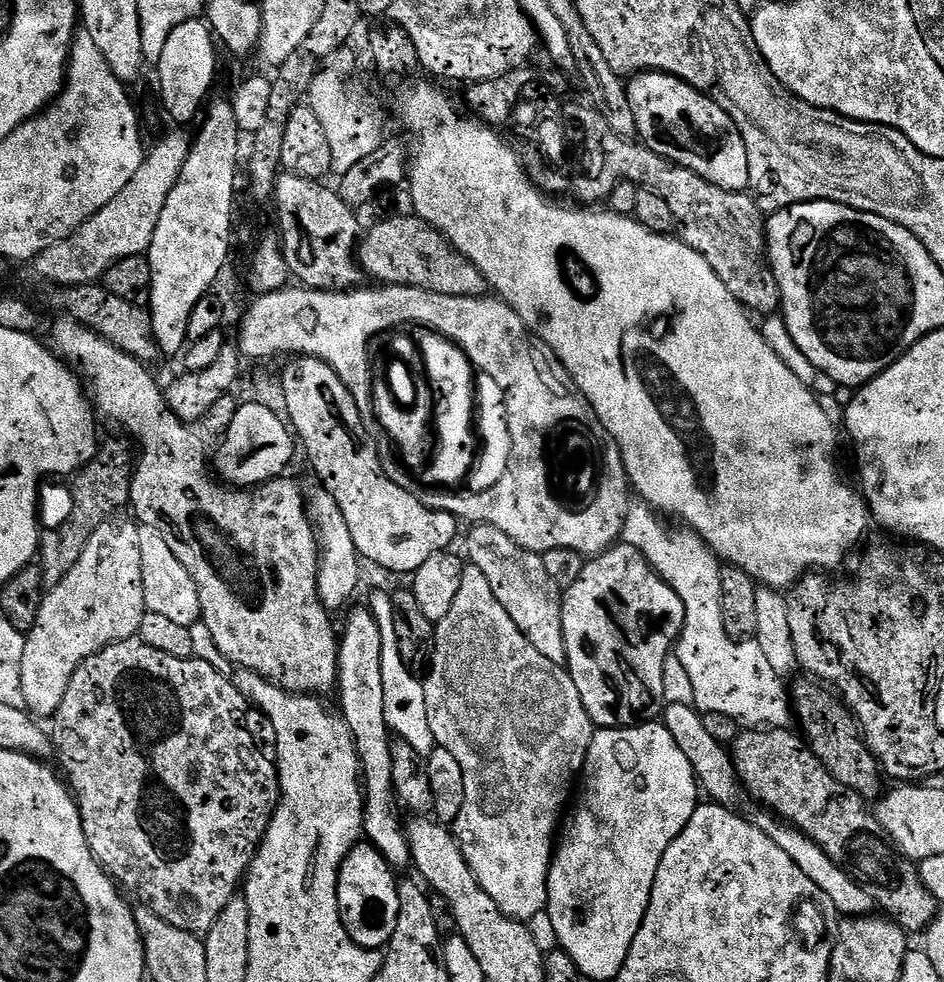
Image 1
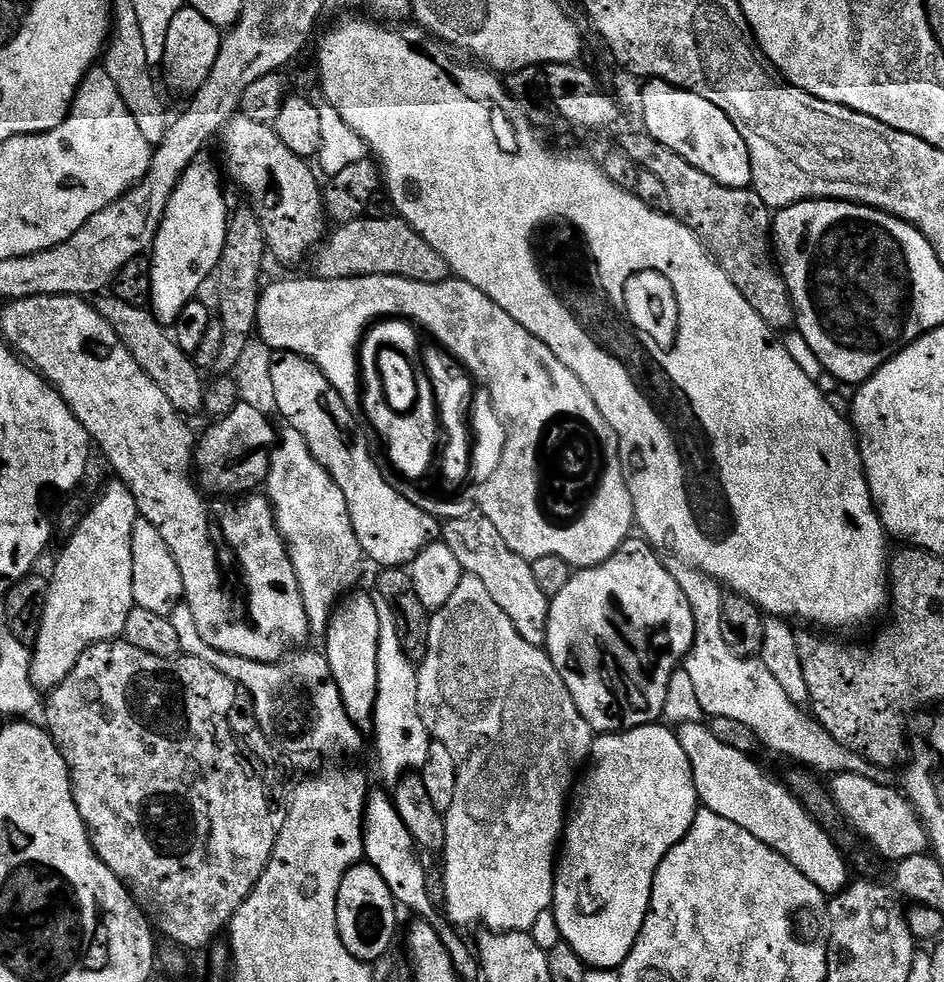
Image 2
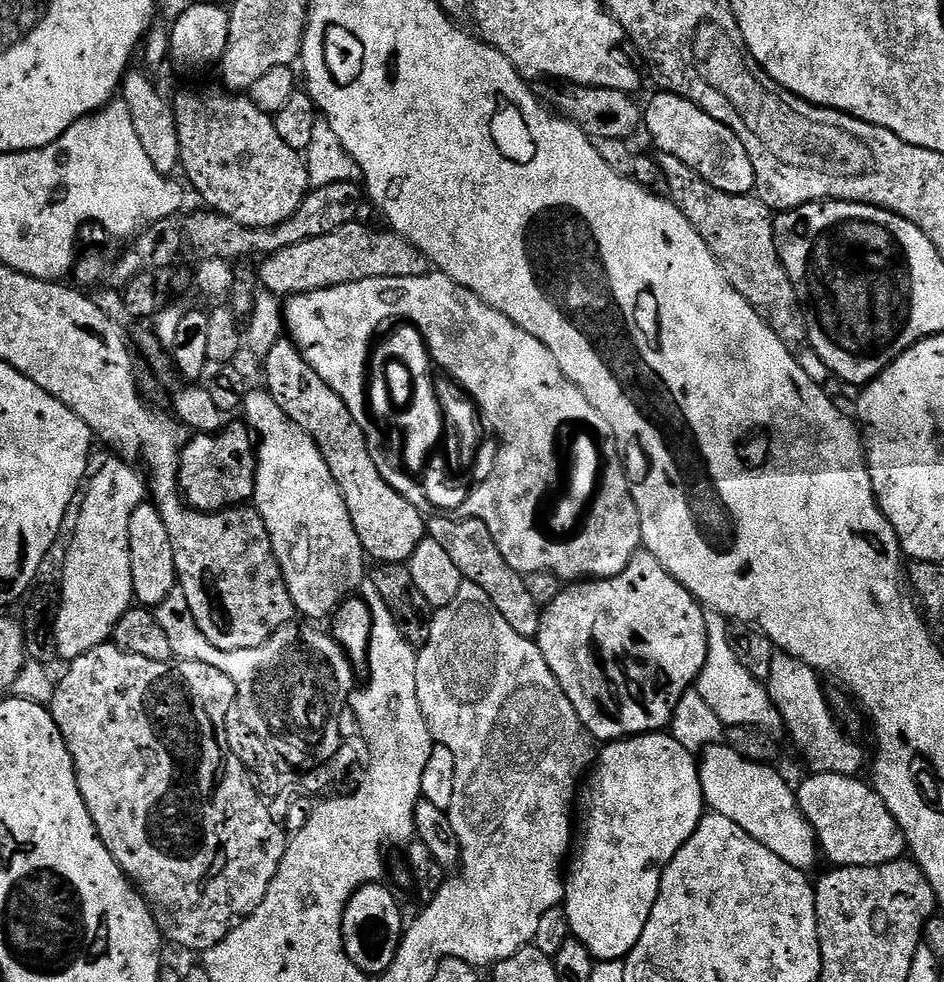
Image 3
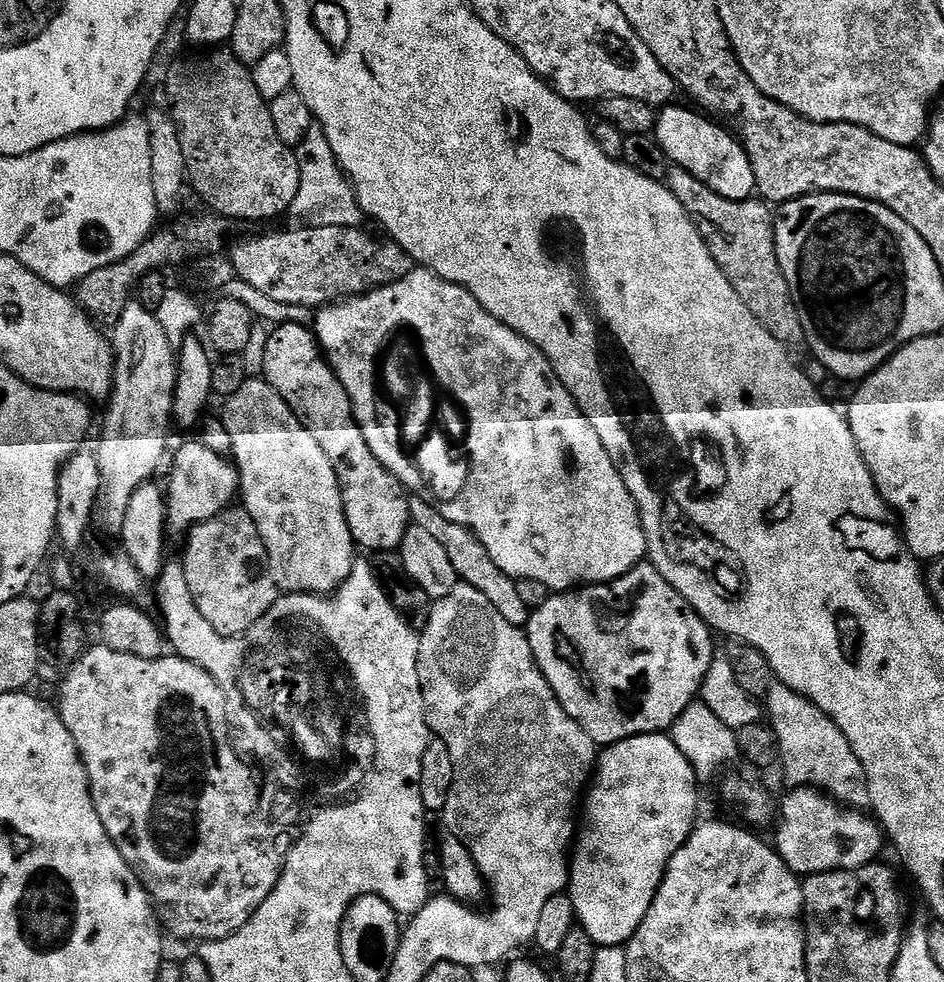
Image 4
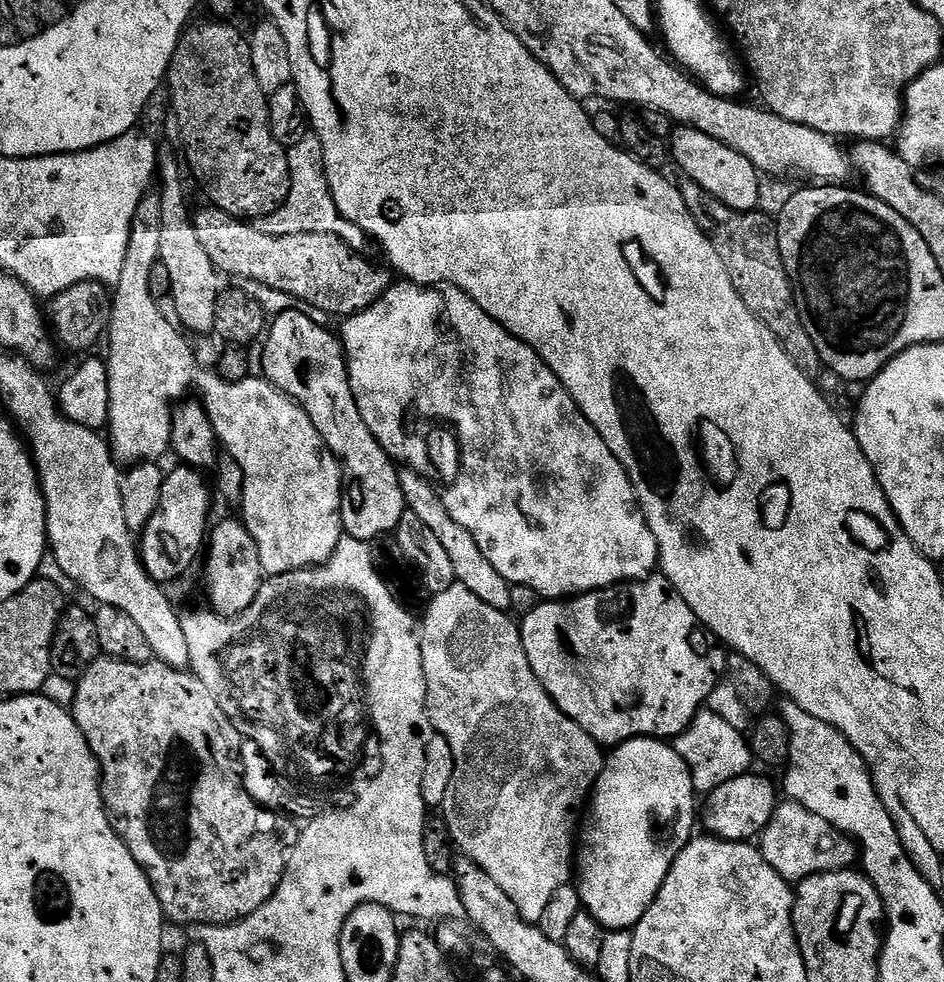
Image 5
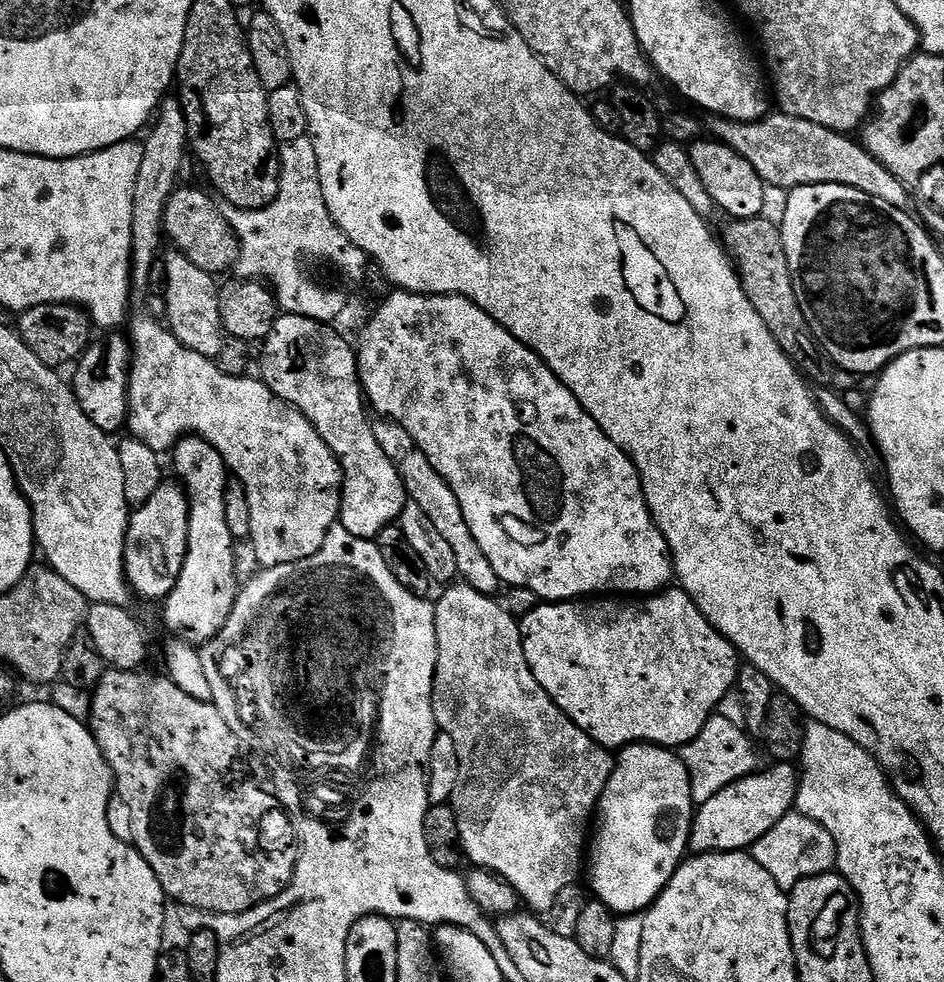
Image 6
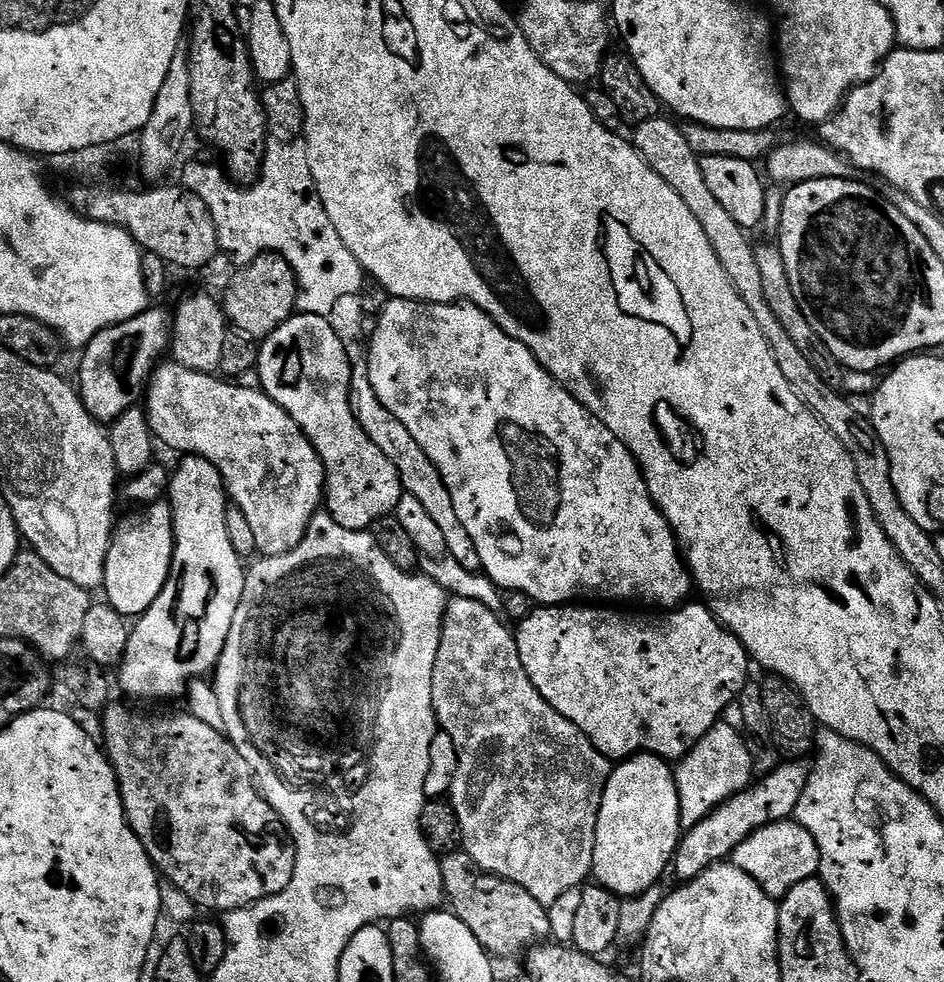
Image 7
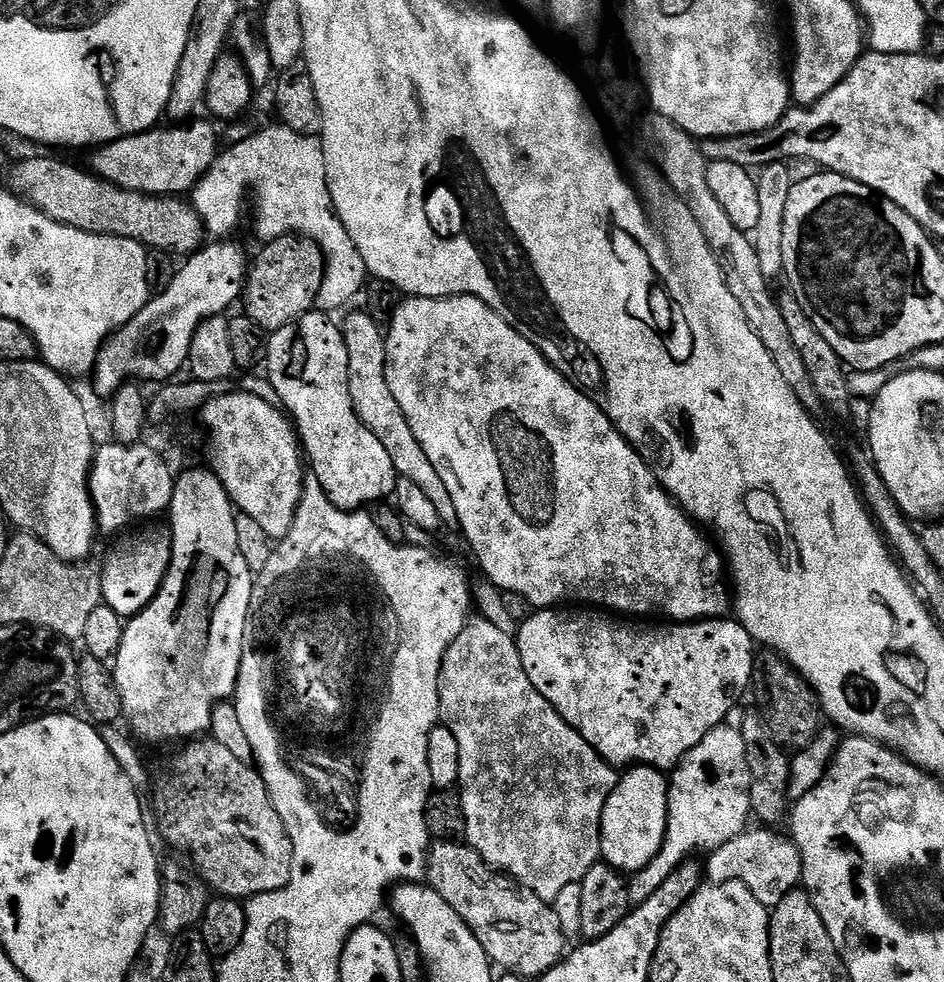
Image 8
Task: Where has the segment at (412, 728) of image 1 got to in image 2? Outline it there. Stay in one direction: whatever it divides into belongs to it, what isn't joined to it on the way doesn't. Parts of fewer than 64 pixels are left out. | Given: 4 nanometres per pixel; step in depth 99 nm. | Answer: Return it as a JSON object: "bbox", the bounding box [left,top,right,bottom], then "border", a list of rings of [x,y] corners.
{"bbox":[374,599,433,782],"border":[[[377,599],[376,604],[381,623],[378,642],[378,696],[374,717],[376,756],[380,759],[380,768],[384,771],[385,778],[389,782],[395,782],[405,774],[423,769],[433,741],[418,714],[417,669],[408,661],[398,642],[392,607],[381,599]]]}

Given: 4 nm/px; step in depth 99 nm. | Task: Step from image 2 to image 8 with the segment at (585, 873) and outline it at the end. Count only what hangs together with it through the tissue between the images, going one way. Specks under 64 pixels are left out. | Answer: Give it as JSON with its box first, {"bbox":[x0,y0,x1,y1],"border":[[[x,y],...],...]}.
{"bbox":[600,766,669,874],"border":[[[643,766],[629,767],[617,779],[614,790],[606,802],[606,810],[602,810],[600,854],[603,863],[610,865],[618,872],[635,874],[642,871],[650,863],[658,854],[658,850],[662,850],[662,842],[666,838],[666,826],[668,825],[669,783],[669,777],[661,769]]]}

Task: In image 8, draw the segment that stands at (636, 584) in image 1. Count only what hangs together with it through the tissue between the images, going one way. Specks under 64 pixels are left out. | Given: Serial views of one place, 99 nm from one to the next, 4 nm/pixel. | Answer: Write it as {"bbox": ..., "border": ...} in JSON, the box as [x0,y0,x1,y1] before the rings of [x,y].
{"bbox":[515,608,757,770],"border":[[[542,608],[542,609],[539,609],[539,610],[536,610],[536,611],[533,611],[533,613],[532,613],[532,617],[531,617],[531,618],[529,618],[529,620],[526,620],[526,621],[523,621],[523,623],[521,623],[521,625],[520,625],[520,632],[519,632],[519,633],[517,633],[517,635],[516,635],[516,637],[515,637],[515,642],[516,642],[516,645],[517,645],[517,646],[518,646],[518,654],[519,654],[519,655],[520,655],[520,657],[521,657],[521,658],[522,658],[522,666],[523,666],[523,667],[524,667],[524,669],[525,669],[525,670],[526,670],[526,674],[527,674],[527,675],[528,675],[528,677],[529,677],[529,678],[530,678],[530,682],[534,682],[534,686],[535,686],[535,687],[536,687],[536,689],[537,689],[537,690],[538,690],[538,694],[542,694],[542,698],[546,698],[546,702],[550,702],[550,706],[554,706],[554,710],[558,710],[558,714],[559,714],[559,715],[560,715],[560,716],[561,716],[561,718],[563,718],[563,719],[564,719],[564,720],[565,720],[565,721],[566,721],[566,722],[567,722],[567,723],[568,723],[568,724],[569,724],[569,726],[571,726],[571,728],[573,728],[573,729],[574,729],[574,730],[578,730],[578,734],[582,734],[582,738],[586,738],[586,742],[590,742],[590,746],[591,746],[591,747],[592,747],[592,748],[593,748],[593,749],[594,749],[594,750],[595,750],[595,751],[596,751],[596,753],[598,753],[598,755],[599,755],[599,756],[600,756],[600,757],[601,757],[601,758],[603,758],[603,760],[604,760],[604,761],[606,761],[606,763],[608,763],[608,764],[611,764],[611,765],[612,765],[612,767],[613,767],[613,768],[615,768],[615,769],[617,769],[617,770],[624,770],[624,769],[627,769],[627,768],[628,768],[628,767],[629,767],[629,766],[643,766],[643,767],[646,767],[646,768],[658,768],[658,769],[661,769],[661,770],[672,770],[672,769],[675,769],[675,767],[676,767],[676,765],[677,765],[677,764],[679,764],[679,763],[680,763],[680,761],[681,761],[681,760],[683,760],[683,759],[684,759],[684,755],[685,755],[685,754],[686,754],[686,753],[687,753],[687,752],[689,752],[689,751],[690,751],[690,750],[694,750],[694,746],[698,746],[698,742],[702,742],[702,738],[706,738],[706,734],[710,734],[710,730],[714,730],[714,729],[715,729],[715,728],[718,728],[718,727],[721,727],[721,725],[723,725],[723,724],[724,724],[724,723],[725,723],[725,720],[726,720],[726,718],[727,718],[727,712],[728,712],[728,711],[729,711],[729,710],[730,710],[730,709],[731,709],[731,708],[732,708],[732,707],[734,707],[734,706],[736,706],[736,705],[739,705],[739,704],[740,704],[740,703],[741,703],[741,700],[742,700],[742,699],[740,699],[740,695],[742,695],[742,694],[743,694],[743,692],[744,692],[744,691],[746,691],[746,690],[747,690],[747,691],[749,691],[749,688],[750,688],[750,685],[751,685],[751,682],[752,682],[752,665],[753,665],[753,664],[755,664],[755,663],[756,663],[756,658],[757,658],[757,653],[756,653],[756,652],[755,652],[755,651],[753,651],[753,652],[752,652],[752,648],[753,648],[753,649],[754,649],[754,641],[753,641],[753,638],[752,638],[752,636],[751,636],[751,635],[750,635],[750,634],[749,634],[749,633],[748,633],[748,632],[747,632],[747,630],[745,630],[745,629],[744,629],[744,627],[743,627],[743,626],[742,626],[742,625],[741,625],[741,624],[740,624],[740,621],[739,621],[739,620],[737,620],[737,619],[735,619],[735,618],[717,618],[717,619],[714,619],[714,620],[693,620],[693,621],[691,621],[691,622],[660,622],[660,623],[657,623],[657,624],[660,624],[660,625],[658,625],[658,626],[657,626],[657,628],[643,628],[643,626],[642,626],[642,625],[640,625],[640,624],[643,624],[643,623],[640,623],[640,622],[624,622],[624,623],[628,623],[628,624],[619,624],[619,622],[618,622],[618,621],[616,621],[616,620],[619,620],[619,619],[616,619],[616,618],[613,618],[613,617],[612,617],[612,616],[611,616],[611,615],[608,615],[608,614],[603,614],[603,615],[604,615],[604,616],[599,616],[599,614],[598,614],[598,613],[596,613],[596,612],[599,612],[599,611],[596,611],[596,610],[576,610],[576,611],[580,611],[580,612],[560,612],[560,611],[564,611],[564,610],[557,610],[557,609],[556,609],[556,608]]]}

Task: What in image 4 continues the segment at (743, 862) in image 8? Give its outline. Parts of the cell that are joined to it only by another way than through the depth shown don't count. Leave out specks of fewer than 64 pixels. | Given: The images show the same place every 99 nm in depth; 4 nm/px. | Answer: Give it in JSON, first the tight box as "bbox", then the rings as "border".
{"bbox":[774,786,886,878],"border":[[[796,786],[788,791],[792,792],[786,793],[784,801],[778,804],[774,847],[797,876],[807,878],[819,872],[854,870],[881,859],[884,844],[886,848],[884,829],[867,811],[853,810],[811,786]]]}

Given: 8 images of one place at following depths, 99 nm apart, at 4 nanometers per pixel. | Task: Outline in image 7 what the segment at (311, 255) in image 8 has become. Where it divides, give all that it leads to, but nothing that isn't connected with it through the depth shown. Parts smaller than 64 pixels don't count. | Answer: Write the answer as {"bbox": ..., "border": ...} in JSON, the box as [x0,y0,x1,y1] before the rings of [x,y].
{"bbox":[222,252,300,341],"border":[[[263,252],[254,262],[235,269],[228,289],[222,295],[224,315],[231,327],[246,330],[255,340],[263,341],[278,326],[282,326],[297,311],[296,299],[300,287],[290,262],[276,252]]]}

